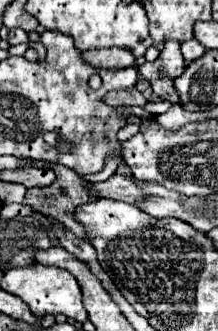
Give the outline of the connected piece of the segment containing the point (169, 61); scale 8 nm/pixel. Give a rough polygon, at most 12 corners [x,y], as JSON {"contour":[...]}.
{"contour":[[168,41],[160,57],[138,67],[160,99],[178,103],[174,79],[186,63],[178,41]]}

